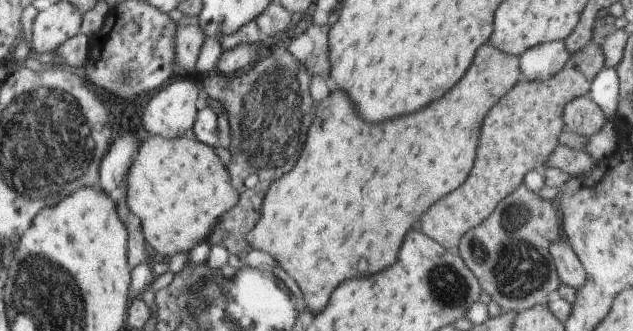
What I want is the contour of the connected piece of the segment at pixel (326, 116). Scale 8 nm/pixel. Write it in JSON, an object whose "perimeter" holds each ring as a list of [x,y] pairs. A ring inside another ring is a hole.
{"perimeter":[[[484,43],[468,73],[438,101],[424,109],[394,117],[384,125],[368,125],[356,113],[350,97],[336,89],[324,101],[316,103],[316,117],[310,125],[304,153],[290,173],[270,185],[262,206],[260,221],[246,233],[246,243],[253,250],[270,253],[284,271],[288,271],[304,293],[303,307],[318,314],[328,303],[332,291],[354,275],[374,275],[392,265],[404,235],[420,215],[440,197],[458,189],[468,177],[482,121],[486,113],[522,78],[520,56],[506,55]]]}

